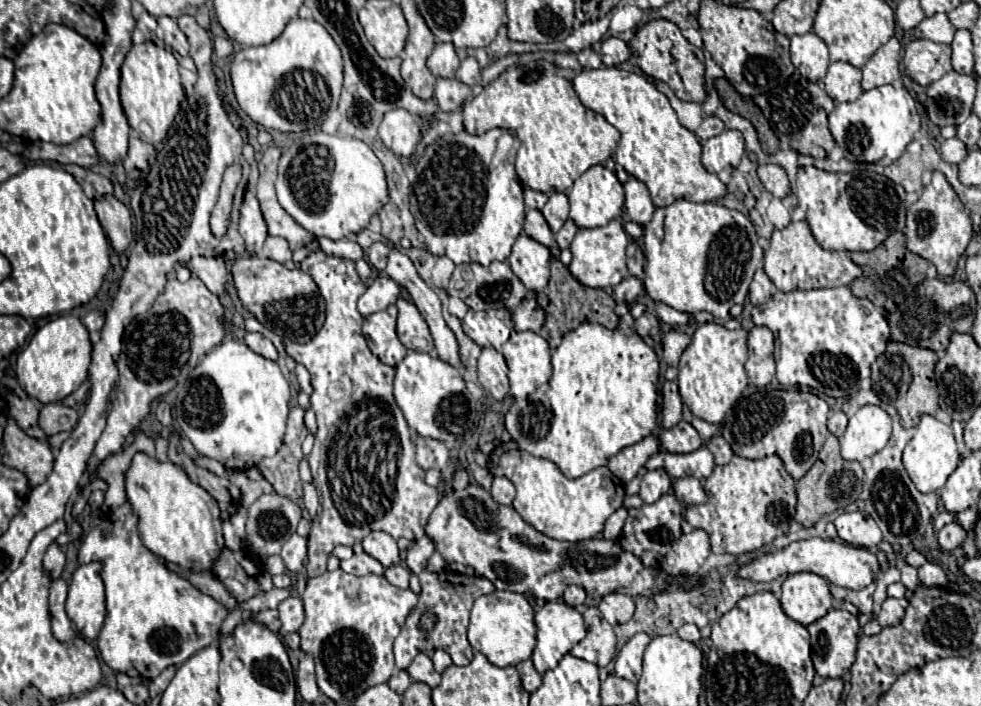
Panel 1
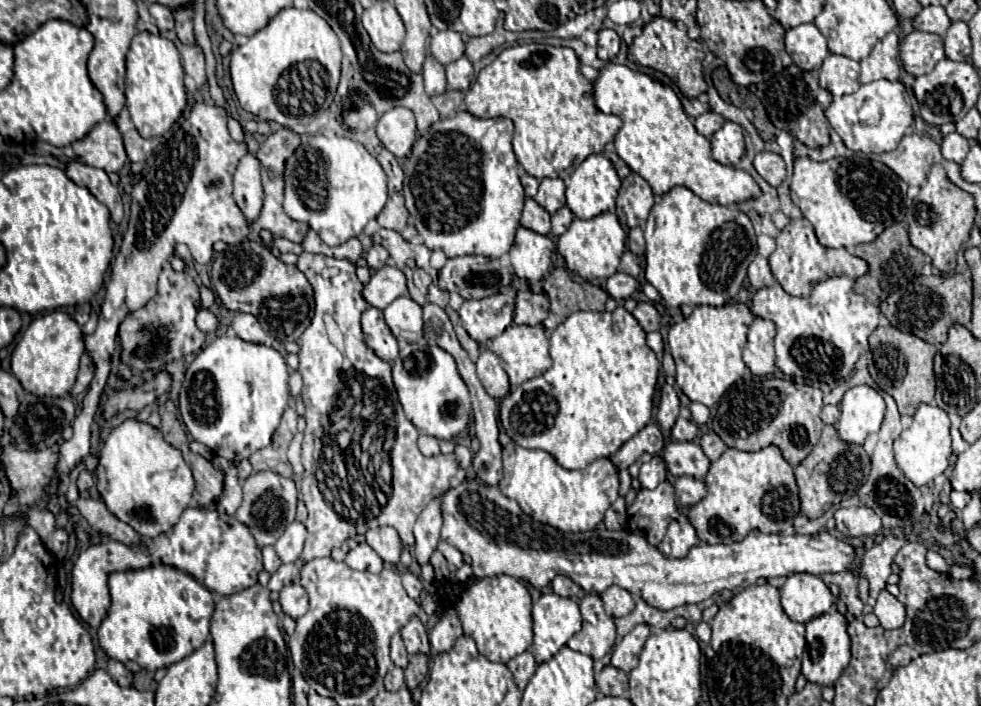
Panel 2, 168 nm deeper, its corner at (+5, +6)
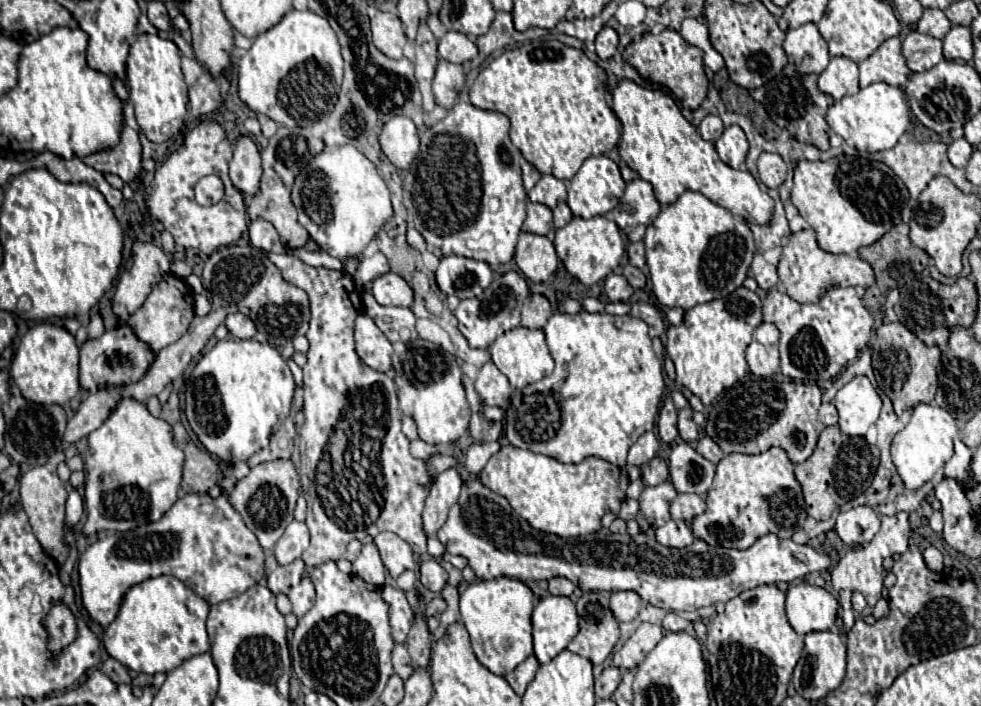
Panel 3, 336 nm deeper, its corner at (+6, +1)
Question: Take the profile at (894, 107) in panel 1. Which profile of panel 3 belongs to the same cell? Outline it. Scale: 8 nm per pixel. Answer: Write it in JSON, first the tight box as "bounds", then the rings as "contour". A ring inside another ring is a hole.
{"bounds":[825,82,911,152],"contour":[[[885,82],[879,84],[871,84],[871,86],[861,86],[859,84],[859,92],[853,96],[845,96],[841,100],[837,100],[825,120],[827,124],[839,134],[843,136],[843,140],[863,152],[881,152],[881,150],[889,150],[897,144],[899,136],[909,128],[911,124],[911,108],[907,106],[907,98],[905,98],[904,88],[895,88],[897,86],[889,86]]]}

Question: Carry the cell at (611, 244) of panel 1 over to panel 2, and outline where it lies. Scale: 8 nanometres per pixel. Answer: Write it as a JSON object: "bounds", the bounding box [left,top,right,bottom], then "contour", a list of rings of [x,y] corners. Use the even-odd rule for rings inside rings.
{"bounds":[558,213,626,281],"contour":[[[602,213],[588,221],[574,219],[566,233],[558,239],[558,253],[564,257],[568,271],[580,275],[586,281],[602,277],[606,279],[612,273],[616,273],[624,249],[626,249],[626,231],[622,229],[614,213]]]}

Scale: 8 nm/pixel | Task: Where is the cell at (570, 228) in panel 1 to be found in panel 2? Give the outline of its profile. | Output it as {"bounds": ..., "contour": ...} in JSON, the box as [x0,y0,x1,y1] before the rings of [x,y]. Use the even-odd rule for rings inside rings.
{"bounds":[552,207,574,237],"contour":[[[568,207],[558,209],[558,211],[552,215],[552,235],[554,235],[554,237],[560,237],[560,235],[568,229],[568,225],[572,223],[572,219],[574,219],[574,215],[572,215],[572,211],[570,211]]]}

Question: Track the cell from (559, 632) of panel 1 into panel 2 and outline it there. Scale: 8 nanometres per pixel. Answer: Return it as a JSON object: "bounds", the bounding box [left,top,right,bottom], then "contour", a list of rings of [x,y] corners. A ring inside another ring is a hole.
{"bounds":[528,593,582,663],"contour":[[[546,593],[533,604],[533,643],[528,649],[536,663],[550,661],[566,641],[580,631],[582,615],[574,599]]]}

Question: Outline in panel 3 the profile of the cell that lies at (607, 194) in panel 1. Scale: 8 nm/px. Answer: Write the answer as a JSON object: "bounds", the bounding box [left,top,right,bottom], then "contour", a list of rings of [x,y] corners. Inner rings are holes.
{"bounds":[567,156,625,218],"contour":[[[591,156],[583,162],[579,172],[569,182],[569,198],[567,204],[575,216],[581,218],[593,218],[599,214],[607,214],[619,204],[619,198],[623,196],[625,182],[621,178],[619,166],[609,156]]]}

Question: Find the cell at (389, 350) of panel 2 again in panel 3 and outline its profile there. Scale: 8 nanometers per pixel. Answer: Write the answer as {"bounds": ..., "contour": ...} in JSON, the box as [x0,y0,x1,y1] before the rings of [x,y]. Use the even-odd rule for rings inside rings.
{"bounds":[355,314,393,372],"contour":[[[359,314],[357,316],[355,342],[357,342],[359,358],[369,368],[373,368],[377,372],[389,372],[393,346],[367,314]]]}

